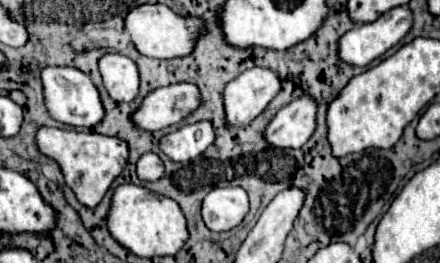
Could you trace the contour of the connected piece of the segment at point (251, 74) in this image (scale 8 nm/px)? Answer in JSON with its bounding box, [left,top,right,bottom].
[223,68,279,126]

